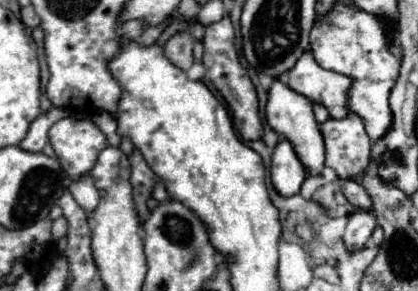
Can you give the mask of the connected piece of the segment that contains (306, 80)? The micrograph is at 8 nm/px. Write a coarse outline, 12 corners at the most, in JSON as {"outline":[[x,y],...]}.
{"outline":[[305,51],[289,71],[289,87],[331,117],[349,113],[351,79],[319,67]]}

